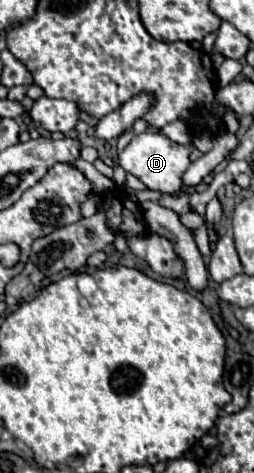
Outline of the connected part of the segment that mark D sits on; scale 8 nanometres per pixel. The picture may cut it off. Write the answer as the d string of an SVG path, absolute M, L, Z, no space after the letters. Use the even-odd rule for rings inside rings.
M143 132L135 134L131 142L125 146L125 150L119 154L119 166L137 176L149 190L157 190L161 194L177 194L183 186L181 176L189 168L189 146L179 146L177 142L171 142L161 132Z

